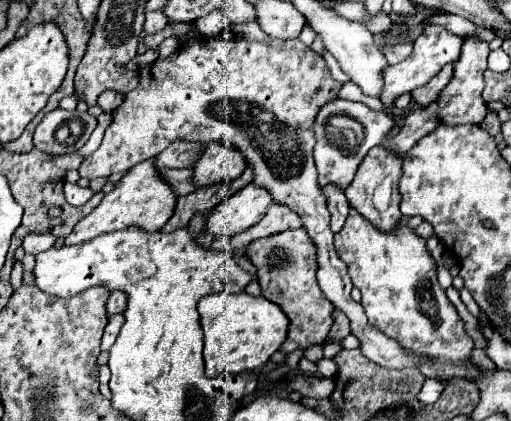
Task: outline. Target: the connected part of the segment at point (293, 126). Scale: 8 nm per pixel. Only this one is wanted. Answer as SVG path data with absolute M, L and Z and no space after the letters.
M206 37L200 41L194 41L190 45L180 47L176 53L172 53L166 59L158 59L156 63L150 63L140 69L140 83L136 89L132 89L124 103L112 113L112 123L104 133L102 145L82 161L78 167L80 177L96 179L96 177L108 177L112 173L126 173L140 161L146 161L160 151L164 151L174 139L186 139L186 141L224 141L228 147L238 147L238 151L244 153L246 161L254 167L254 183L260 187L266 187L276 201L286 203L292 211L296 211L302 221L304 229L312 237L312 241L318 247L318 283L324 295L346 313L350 319L352 333L362 343L362 353L388 369L420 369L424 363L436 363L434 359L426 355L418 355L414 351L408 351L400 347L394 339L386 337L376 327L368 325L368 319L364 315L364 309L360 303L352 301L352 281L346 271L346 265L340 261L340 257L334 251L332 231L328 227L328 209L326 199L316 183L316 165L312 159L314 149L314 131L312 123L318 113L318 109L336 99L336 93L340 89L340 83L332 79L326 63L322 57L312 53L310 47L306 47L300 39L286 41L280 49L268 47L262 41L254 39L220 39L220 37Z

